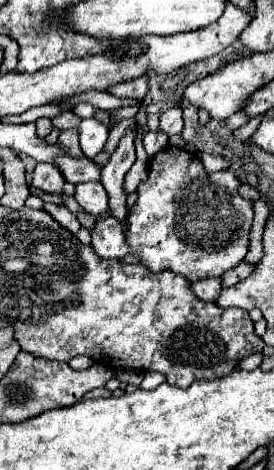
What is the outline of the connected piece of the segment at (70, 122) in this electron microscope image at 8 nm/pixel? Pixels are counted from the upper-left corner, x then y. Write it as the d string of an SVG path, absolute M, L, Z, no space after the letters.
M66 110L52 119L53 127L58 128L61 131L77 128L80 122L81 119L78 118L71 110Z

